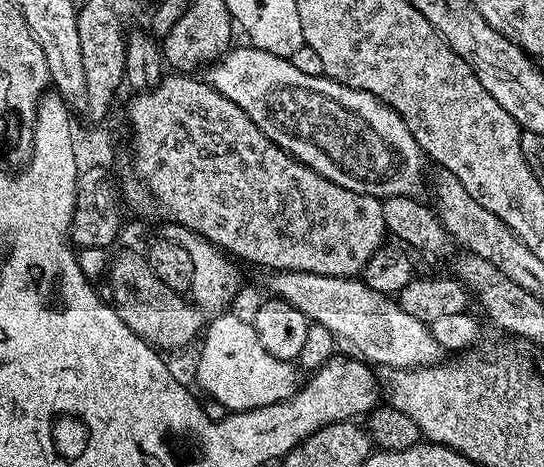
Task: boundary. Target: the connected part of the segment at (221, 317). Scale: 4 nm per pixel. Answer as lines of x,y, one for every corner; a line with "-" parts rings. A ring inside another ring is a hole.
219,313
206,324
201,335
203,348
199,351
199,364
195,379
206,398
220,402
227,412
252,411
293,398
301,387
301,371
290,359
273,357
261,341
257,341
254,323
241,321
232,313

